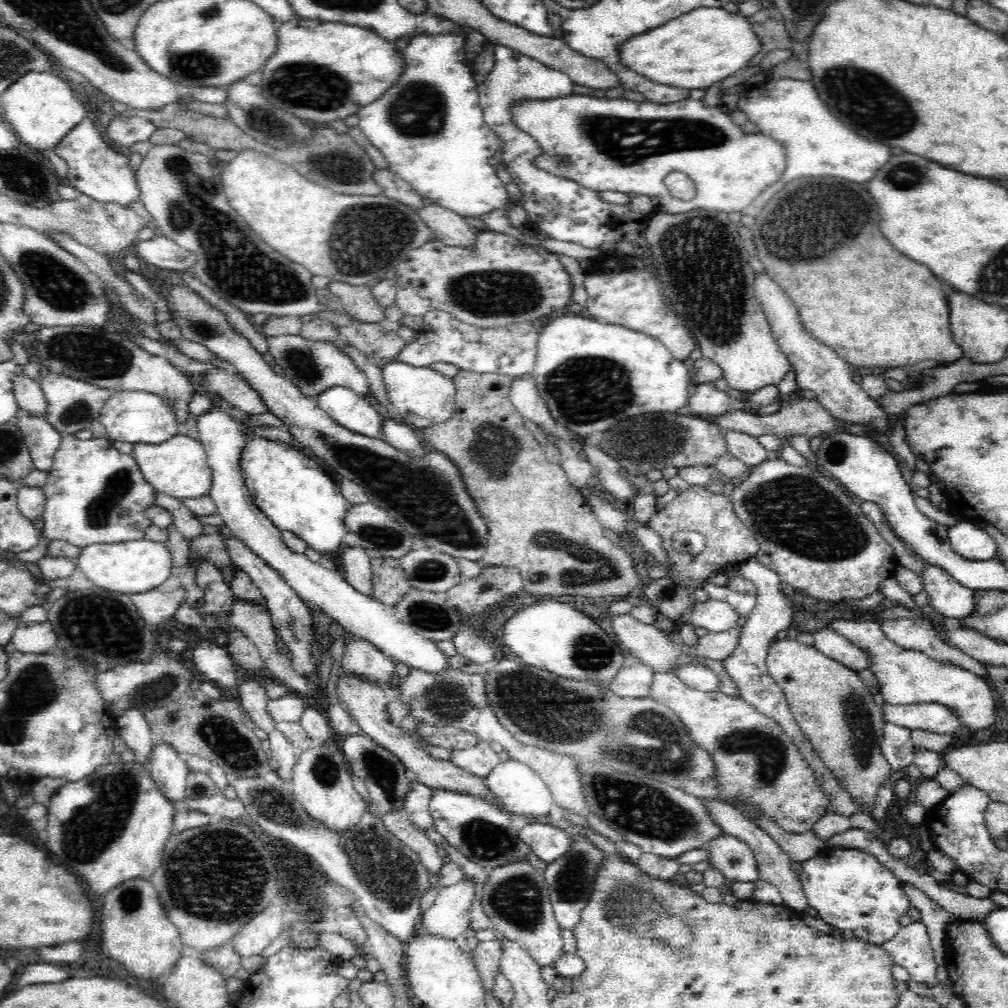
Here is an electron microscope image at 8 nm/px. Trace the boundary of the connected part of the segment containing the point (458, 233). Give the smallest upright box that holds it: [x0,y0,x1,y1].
[416,204,478,250]

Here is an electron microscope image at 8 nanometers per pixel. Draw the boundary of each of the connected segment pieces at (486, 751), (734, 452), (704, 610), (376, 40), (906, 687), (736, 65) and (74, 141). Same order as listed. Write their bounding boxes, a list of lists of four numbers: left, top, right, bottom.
[[449,741,501,779],[724,430,768,468],[691,598,742,633],[262,20,403,123],[828,619,996,730],[618,7,762,90],[52,115,141,207]]

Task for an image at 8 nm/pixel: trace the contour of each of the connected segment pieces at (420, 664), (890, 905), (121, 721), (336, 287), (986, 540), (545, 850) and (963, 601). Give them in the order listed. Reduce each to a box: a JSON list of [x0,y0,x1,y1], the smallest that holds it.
[[196,405,450,675],[799,848,911,945],[115,708,154,763],[327,281,383,323],[948,519,998,561],[519,823,572,865],[922,560,973,620]]

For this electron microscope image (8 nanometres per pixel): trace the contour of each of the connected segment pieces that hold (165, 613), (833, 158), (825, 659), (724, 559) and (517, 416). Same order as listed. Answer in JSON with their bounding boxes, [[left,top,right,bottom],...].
[[132,587,186,624],[737,78,890,182],[765,638,892,815],[647,486,758,590],[420,369,646,598]]

